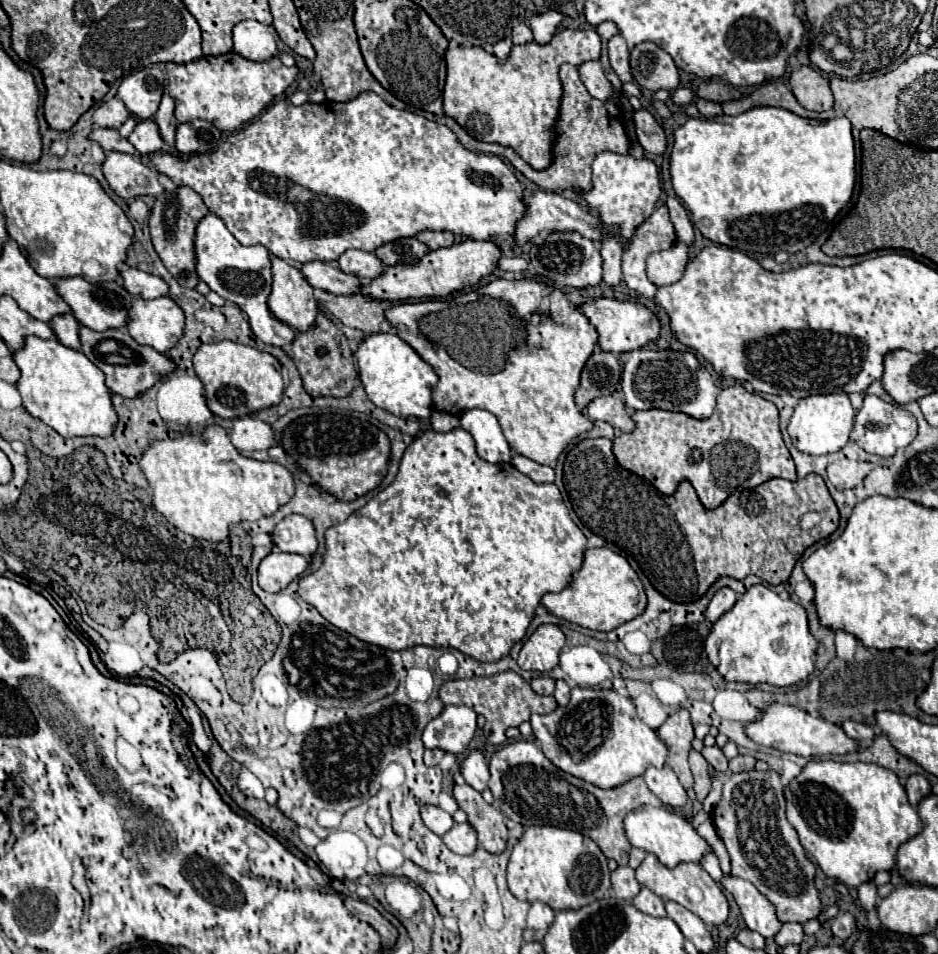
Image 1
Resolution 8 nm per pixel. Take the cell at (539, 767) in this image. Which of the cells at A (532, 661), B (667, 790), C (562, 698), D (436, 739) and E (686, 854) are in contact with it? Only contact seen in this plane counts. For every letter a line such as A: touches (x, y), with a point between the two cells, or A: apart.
A: apart
B: touches (658, 796)
C: apart
D: apart
E: touches (639, 807)

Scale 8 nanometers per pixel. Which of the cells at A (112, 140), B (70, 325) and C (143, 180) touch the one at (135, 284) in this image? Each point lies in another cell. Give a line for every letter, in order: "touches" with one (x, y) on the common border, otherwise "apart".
A: apart
B: apart
C: apart

